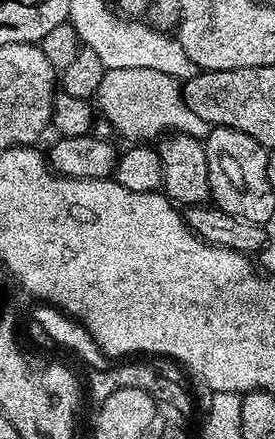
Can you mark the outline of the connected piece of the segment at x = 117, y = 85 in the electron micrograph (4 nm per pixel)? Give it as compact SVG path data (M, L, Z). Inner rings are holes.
M149 67L106 69L96 99L108 122L131 142L151 142L169 133L202 137L207 130L207 124L185 105L180 81Z

